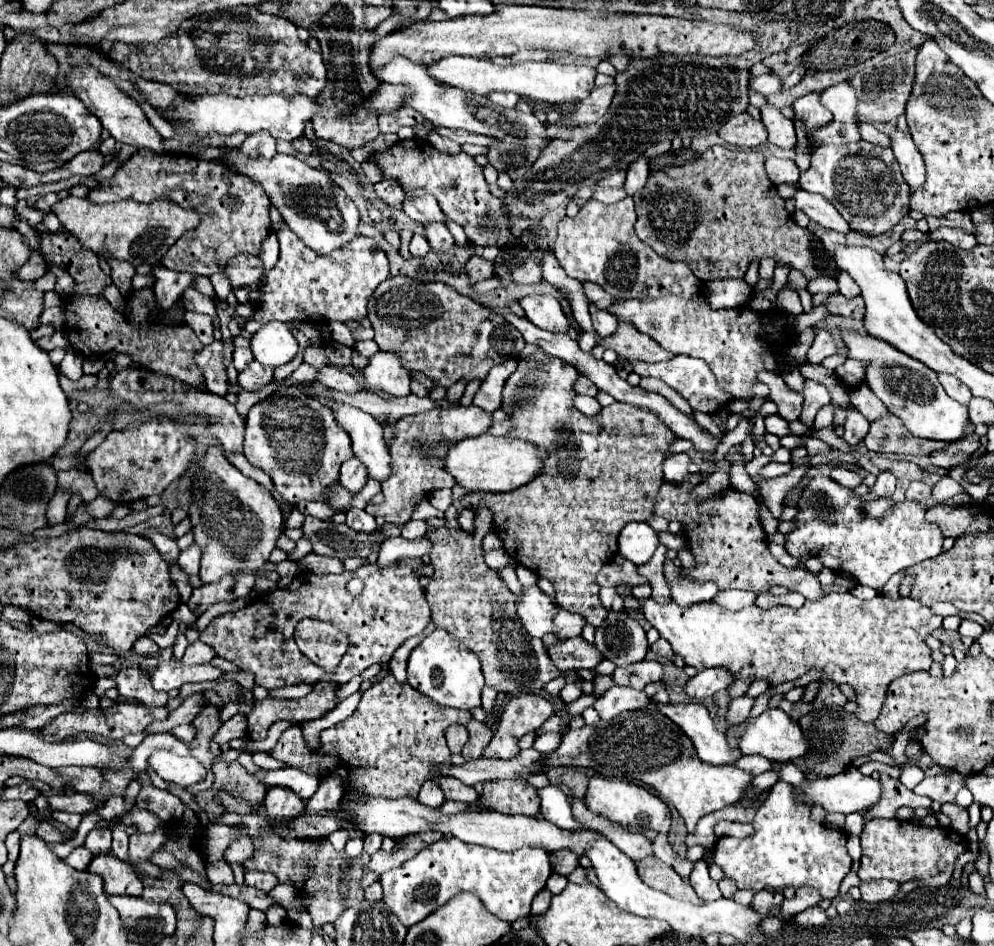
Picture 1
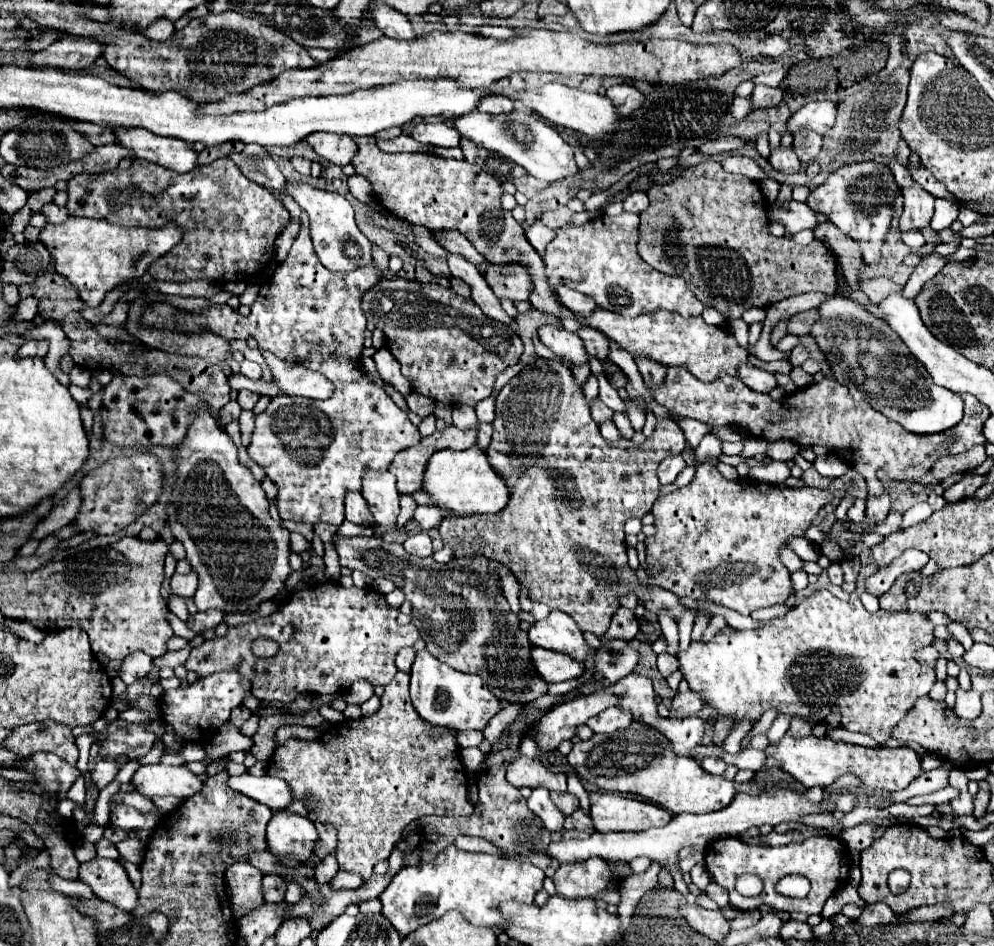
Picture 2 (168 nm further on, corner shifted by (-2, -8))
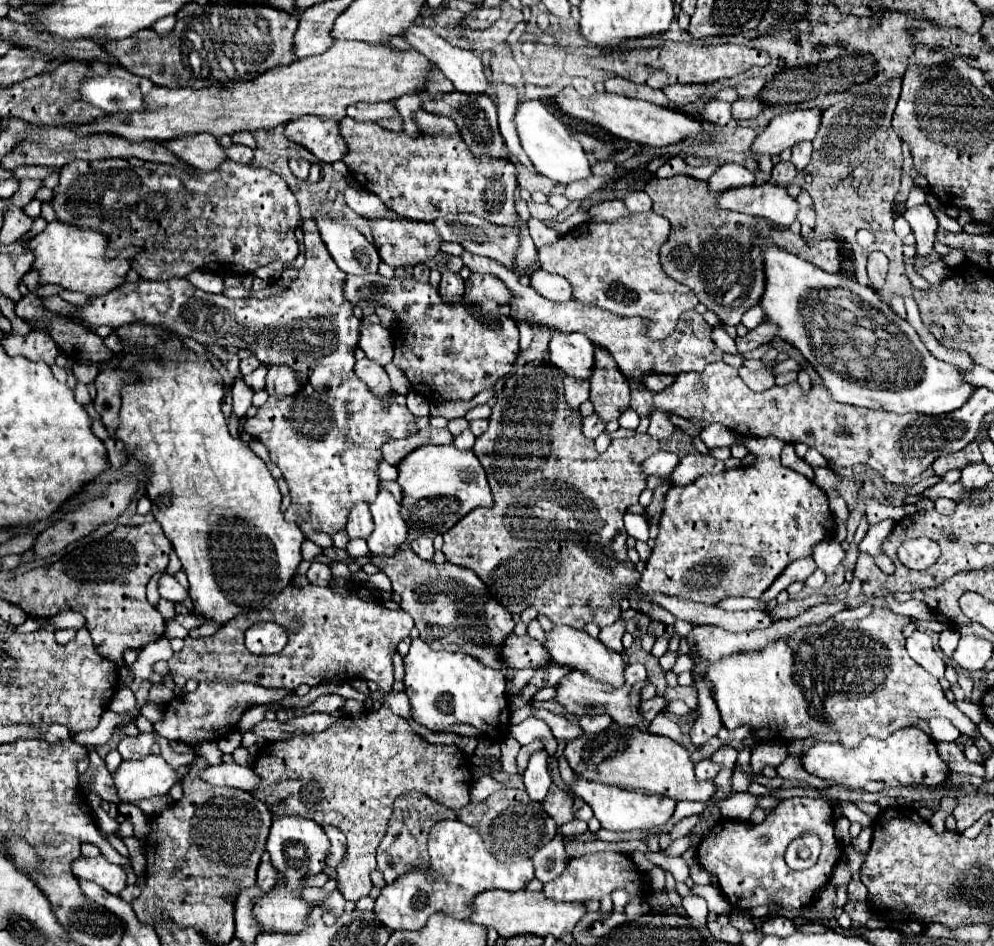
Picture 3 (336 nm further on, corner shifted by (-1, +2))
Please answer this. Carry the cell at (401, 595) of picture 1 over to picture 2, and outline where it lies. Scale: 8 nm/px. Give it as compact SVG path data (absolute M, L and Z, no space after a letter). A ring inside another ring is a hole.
M325 581L309 585L303 591L295 591L289 601L281 603L279 609L267 617L257 617L249 623L229 627L223 637L213 637L191 649L189 659L185 661L189 671L195 671L199 677L207 677L217 671L237 671L251 681L251 693L263 703L291 703L299 693L309 695L333 695L347 691L355 681L371 681L373 685L387 685L395 673L395 655L399 649L415 645L421 637L421 631L411 623L401 627L397 623L399 609L387 603L387 597L373 587L343 587L337 581ZM259 637L267 637L279 643L275 657L257 657L251 651L251 643Z

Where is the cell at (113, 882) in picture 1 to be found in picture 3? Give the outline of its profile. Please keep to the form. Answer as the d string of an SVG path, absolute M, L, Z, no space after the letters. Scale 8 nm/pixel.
M102 855L94 859L80 857L78 861L72 863L72 873L78 879L94 881L102 889L106 889L112 895L120 895L120 891L126 887L126 873L122 867L108 863Z

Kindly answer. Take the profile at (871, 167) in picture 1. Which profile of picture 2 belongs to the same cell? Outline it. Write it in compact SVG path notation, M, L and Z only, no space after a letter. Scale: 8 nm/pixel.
M873 161L849 163L831 171L827 181L811 191L811 195L807 197L807 205L823 213L845 235L857 241L861 245L865 263L877 263L881 257L883 241L891 231L893 203L899 197L899 191L901 189L893 173L885 165L875 165Z

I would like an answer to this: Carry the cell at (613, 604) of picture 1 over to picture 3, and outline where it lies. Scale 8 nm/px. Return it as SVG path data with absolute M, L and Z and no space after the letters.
M616 621L614 625L608 625L604 629L600 629L600 641L608 647L608 649L614 649L618 653L624 651L622 647L622 635L624 635L624 621Z

